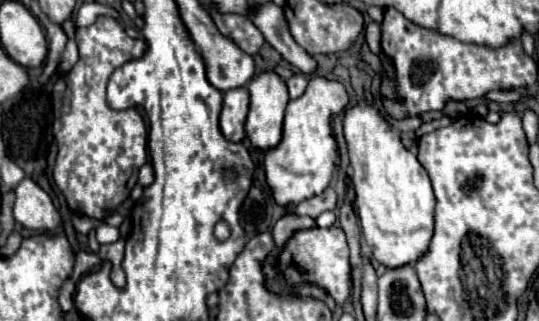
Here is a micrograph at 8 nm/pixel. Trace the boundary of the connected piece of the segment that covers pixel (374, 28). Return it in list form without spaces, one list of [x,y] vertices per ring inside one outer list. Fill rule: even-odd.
[[[372,22],[368,28],[366,28],[366,42],[368,42],[368,48],[374,52],[374,54],[380,54],[380,28],[376,22]]]

